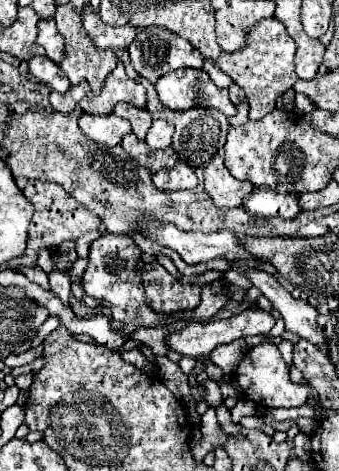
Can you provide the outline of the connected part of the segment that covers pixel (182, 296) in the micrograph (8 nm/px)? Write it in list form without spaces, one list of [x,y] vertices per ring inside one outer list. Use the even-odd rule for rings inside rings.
[[[147,263],[143,267],[143,281],[145,281],[145,299],[149,299],[149,305],[159,313],[193,309],[201,301],[199,285],[179,283],[159,263]]]

